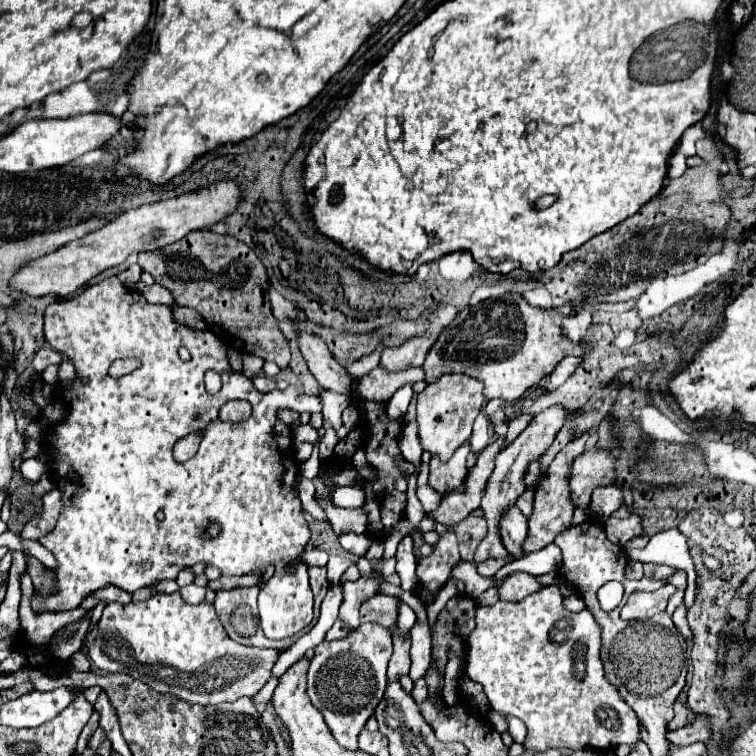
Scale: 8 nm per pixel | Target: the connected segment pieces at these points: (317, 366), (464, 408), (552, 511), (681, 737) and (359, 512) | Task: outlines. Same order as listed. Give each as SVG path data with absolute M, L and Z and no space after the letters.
M298 311L298 327L300 327L298 343L300 343L300 351L308 363L310 373L316 377L322 389L348 395L352 389L352 377L346 373L342 365L336 363L336 359L330 355L326 343L320 337L308 335L302 331L304 321L306 321L306 315Z
M442 375L438 381L428 385L416 401L416 421L418 421L418 439L426 453L438 457L440 461L448 461L454 451L466 443L472 435L472 423L480 413L484 403L482 383L470 379L468 375Z
M588 435L568 443L558 455L556 459L550 463L550 467L546 469L546 477L542 479L542 483L538 485L536 493L534 493L534 509L532 509L532 515L528 519L528 537L526 541L522 543L522 551L528 555L528 553L534 553L534 551L540 551L544 549L546 545L550 545L554 541L554 537L558 533L562 533L564 529L570 527L570 519L572 519L572 511L574 507L570 507L570 501L566 499L566 471L570 471L570 463L584 451L584 443L586 443Z
M696 717L696 721L688 727L676 729L676 731L668 731L666 739L672 745L690 745L690 743L708 743L710 741L710 727L708 727L708 719L706 717Z
M326 500L319 502L324 509L334 533L339 537L342 533L352 532L362 534L367 532L368 518L361 508L338 508Z

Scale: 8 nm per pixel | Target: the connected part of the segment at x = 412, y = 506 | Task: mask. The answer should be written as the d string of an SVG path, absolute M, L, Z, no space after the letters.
M413 474L407 479L408 491L407 491L407 506L406 506L406 516L408 521L411 523L420 523L420 521L425 517L426 513L416 495L416 484L417 476Z

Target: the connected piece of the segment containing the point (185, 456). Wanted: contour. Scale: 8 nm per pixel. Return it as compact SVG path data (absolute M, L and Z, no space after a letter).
M200 432L190 433L180 439L173 450L175 460L179 463L184 463L191 459L197 452L201 440L202 433Z

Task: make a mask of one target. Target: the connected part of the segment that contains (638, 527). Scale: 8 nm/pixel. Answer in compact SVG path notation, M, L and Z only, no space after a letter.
M630 515L628 519L614 519L610 517L604 525L604 531L606 531L606 537L612 541L612 543L618 543L618 545L626 545L630 539L642 535L642 523L636 515Z

